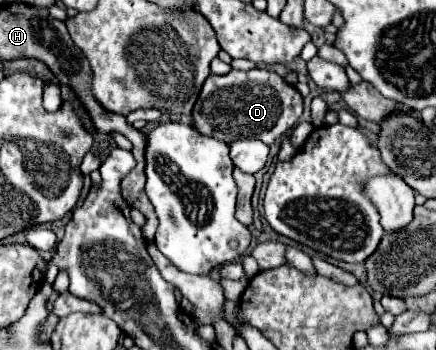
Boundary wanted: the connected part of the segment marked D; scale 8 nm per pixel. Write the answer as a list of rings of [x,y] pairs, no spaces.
[[[254,68],[248,72],[232,70],[224,76],[210,74],[200,90],[200,96],[192,110],[194,128],[210,138],[218,138],[232,144],[242,138],[258,138],[264,144],[274,144],[274,140],[286,134],[302,116],[302,96],[300,92],[286,84],[276,72],[266,68]]]

